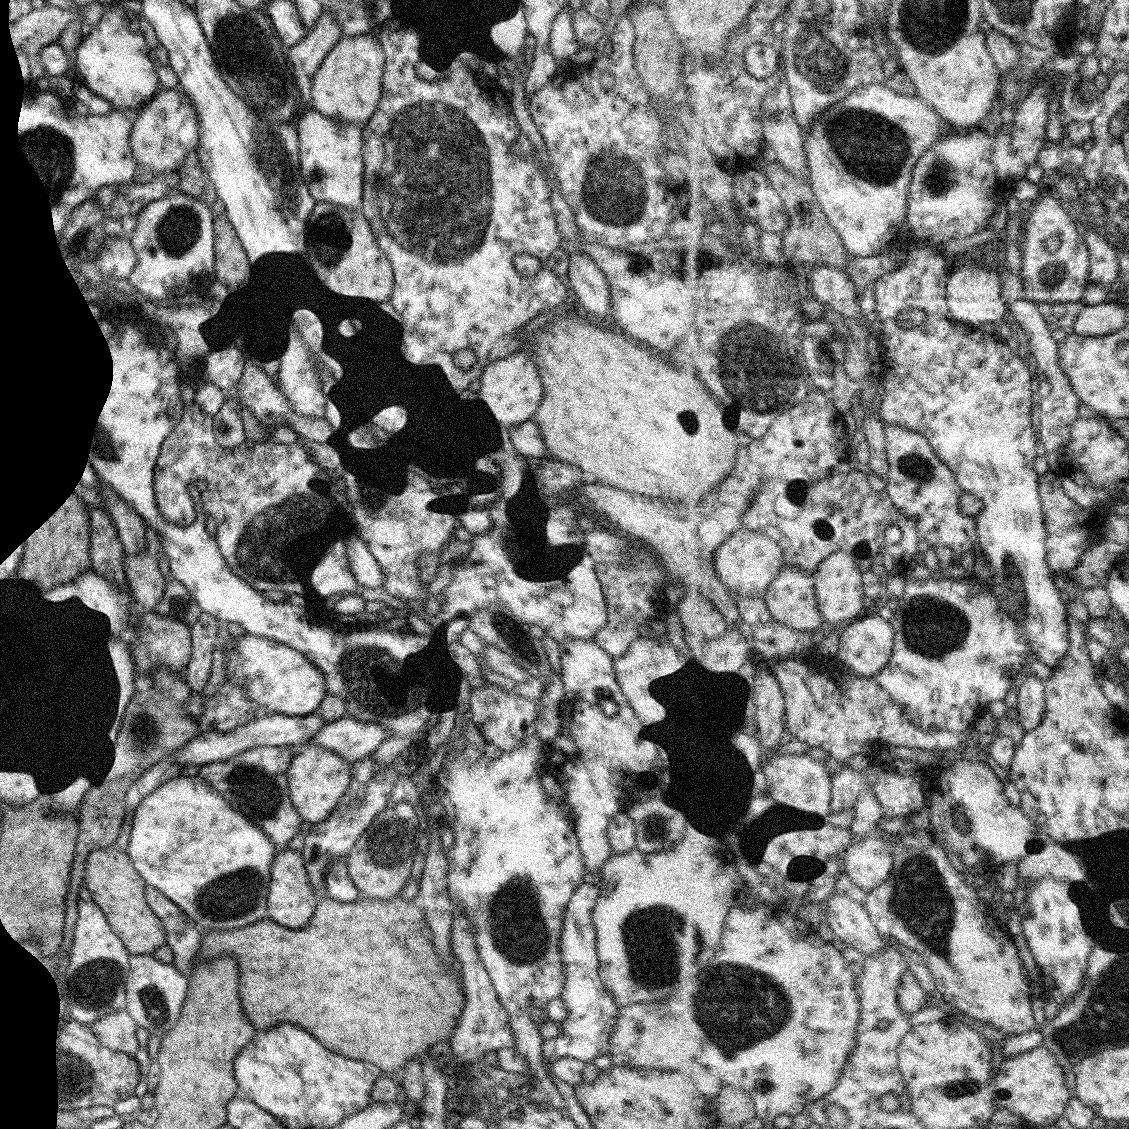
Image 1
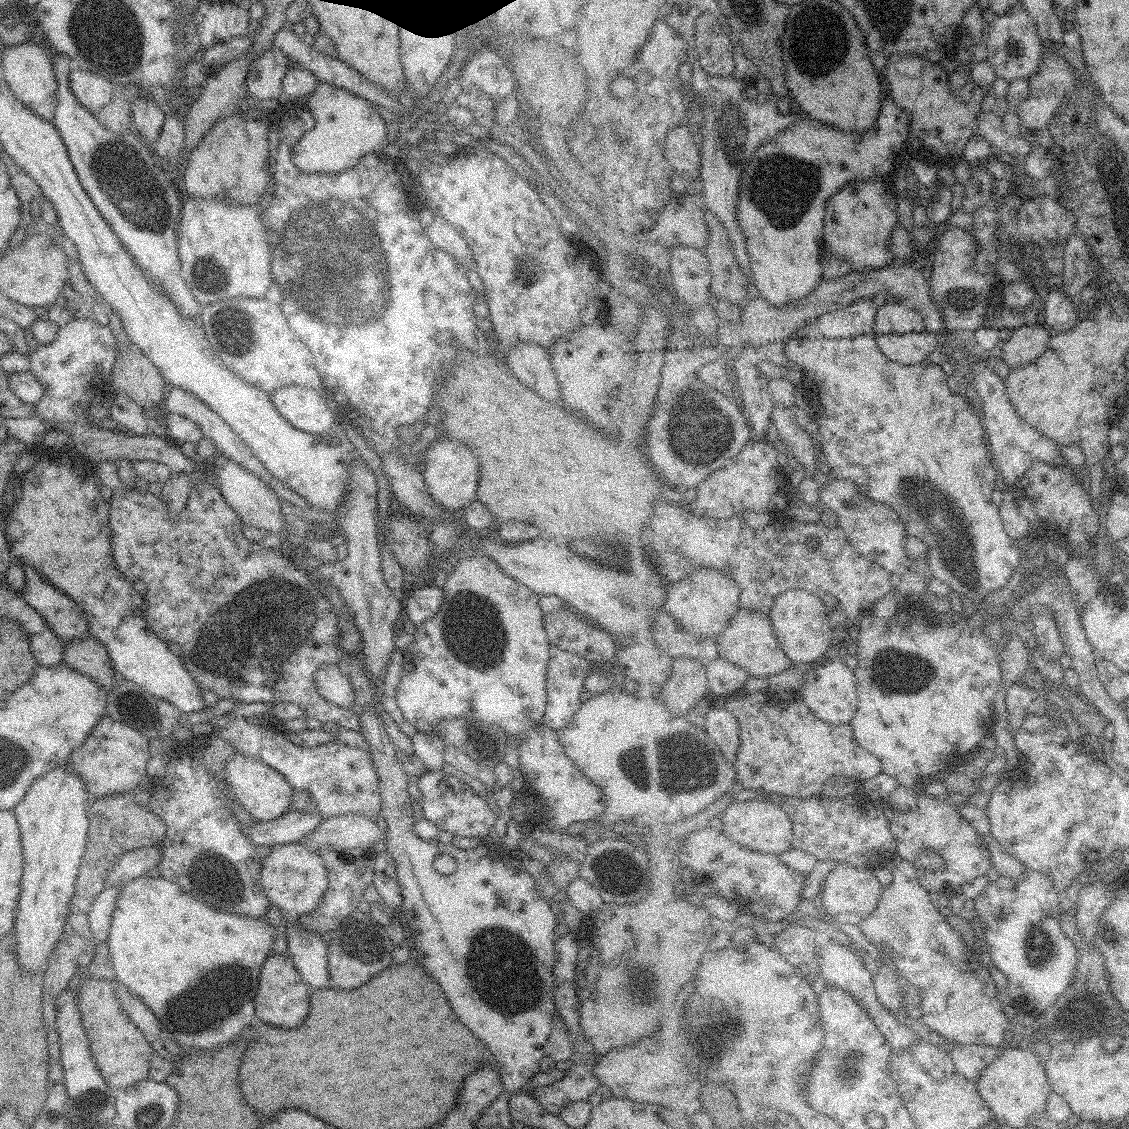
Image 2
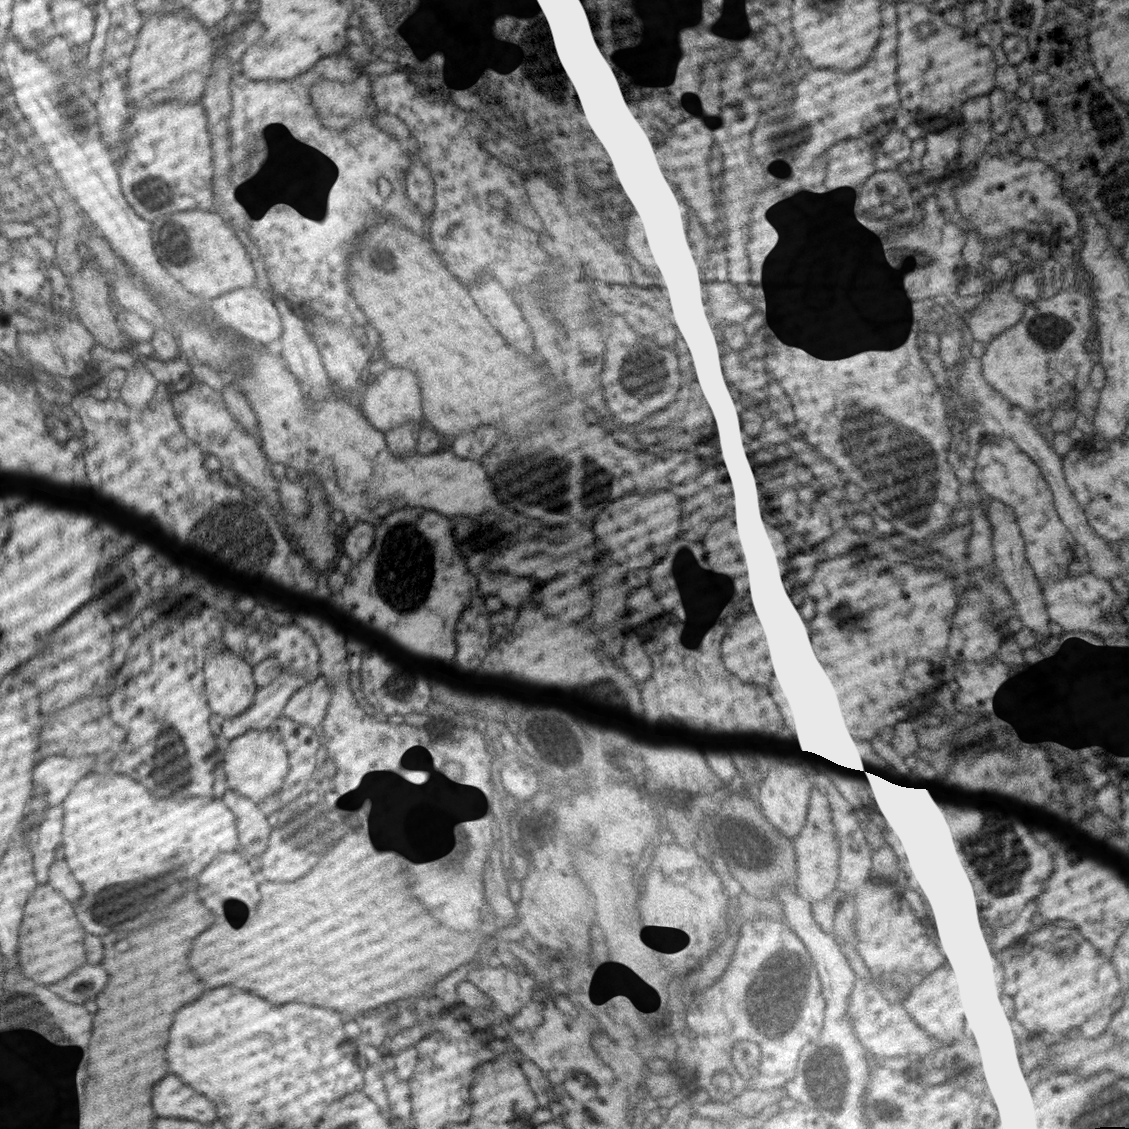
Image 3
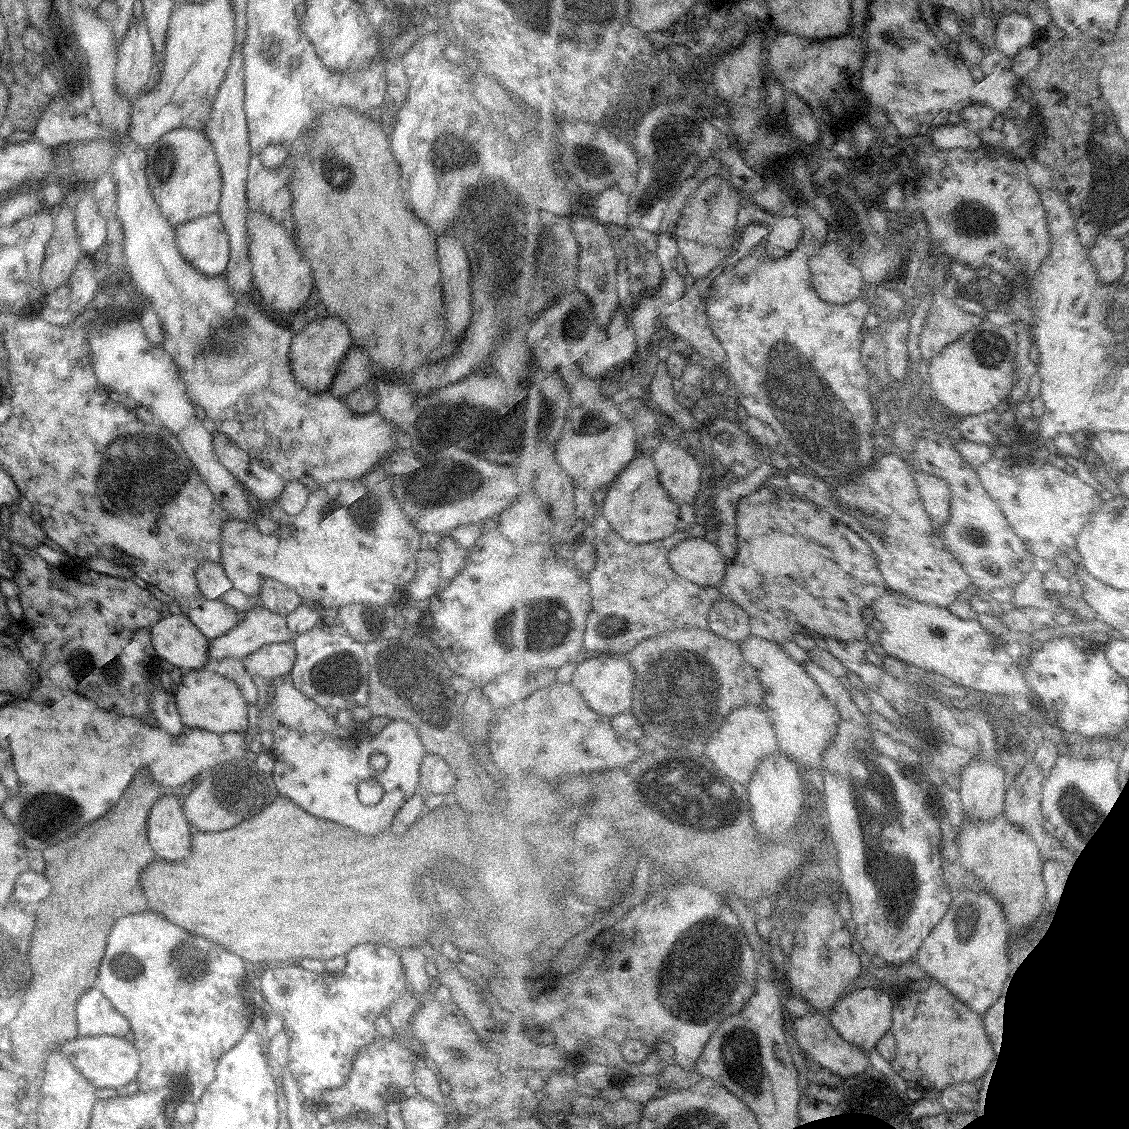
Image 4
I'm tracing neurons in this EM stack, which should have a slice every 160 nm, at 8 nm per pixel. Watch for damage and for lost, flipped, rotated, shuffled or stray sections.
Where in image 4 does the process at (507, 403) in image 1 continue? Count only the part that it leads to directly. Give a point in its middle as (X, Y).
(315, 352)

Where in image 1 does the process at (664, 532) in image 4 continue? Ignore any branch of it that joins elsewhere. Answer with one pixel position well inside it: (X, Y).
(794, 599)

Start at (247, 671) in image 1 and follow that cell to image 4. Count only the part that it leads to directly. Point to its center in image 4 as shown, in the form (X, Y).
(176, 640)

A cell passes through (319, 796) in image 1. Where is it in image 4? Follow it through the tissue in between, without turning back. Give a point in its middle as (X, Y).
(206, 701)

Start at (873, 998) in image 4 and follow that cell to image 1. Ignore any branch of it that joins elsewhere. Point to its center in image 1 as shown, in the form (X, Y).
(1033, 1084)

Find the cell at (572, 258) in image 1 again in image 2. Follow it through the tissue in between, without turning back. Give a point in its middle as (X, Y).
(530, 363)

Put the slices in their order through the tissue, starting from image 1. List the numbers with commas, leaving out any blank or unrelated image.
1, 2, 3, 4

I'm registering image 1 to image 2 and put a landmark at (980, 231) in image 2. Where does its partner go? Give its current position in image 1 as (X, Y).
(1066, 209)

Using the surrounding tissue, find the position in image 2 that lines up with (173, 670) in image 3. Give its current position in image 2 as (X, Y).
(203, 779)

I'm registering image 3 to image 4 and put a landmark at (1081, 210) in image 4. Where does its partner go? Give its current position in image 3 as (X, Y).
(1095, 183)

